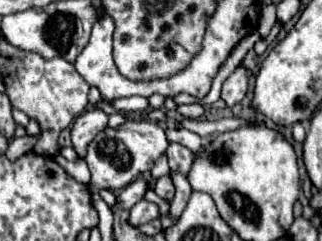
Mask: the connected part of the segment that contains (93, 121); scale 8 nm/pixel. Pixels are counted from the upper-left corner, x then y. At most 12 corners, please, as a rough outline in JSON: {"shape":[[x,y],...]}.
{"shape":[[94,107],[72,127],[72,143],[80,157],[88,143],[106,129],[108,115]]}

